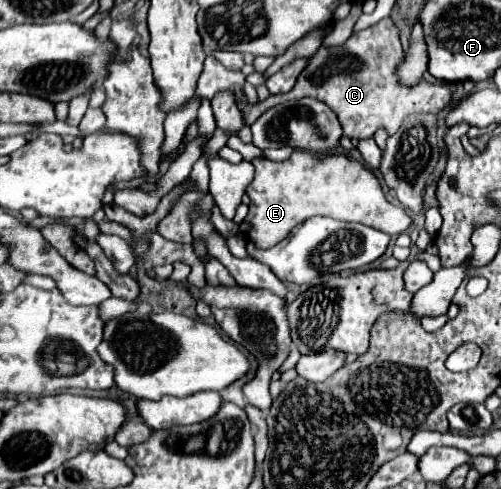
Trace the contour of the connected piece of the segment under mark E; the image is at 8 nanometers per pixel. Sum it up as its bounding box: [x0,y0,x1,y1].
[245,149,411,249]

